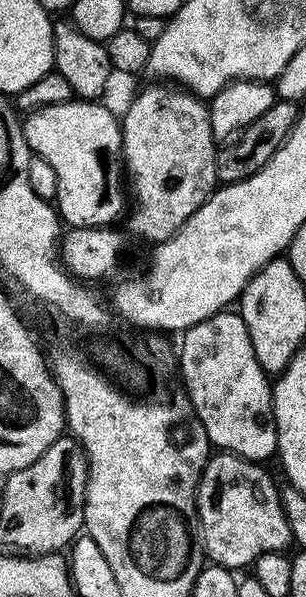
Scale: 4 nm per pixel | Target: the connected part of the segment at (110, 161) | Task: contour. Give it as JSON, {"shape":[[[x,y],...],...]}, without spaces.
{"shape":[[[73,99],[57,105],[41,105],[22,121],[28,148],[54,167],[58,178],[54,208],[68,227],[112,227],[117,224],[120,212],[122,217],[126,209],[120,152],[122,125],[117,114],[115,117],[100,103],[96,99]]]}

